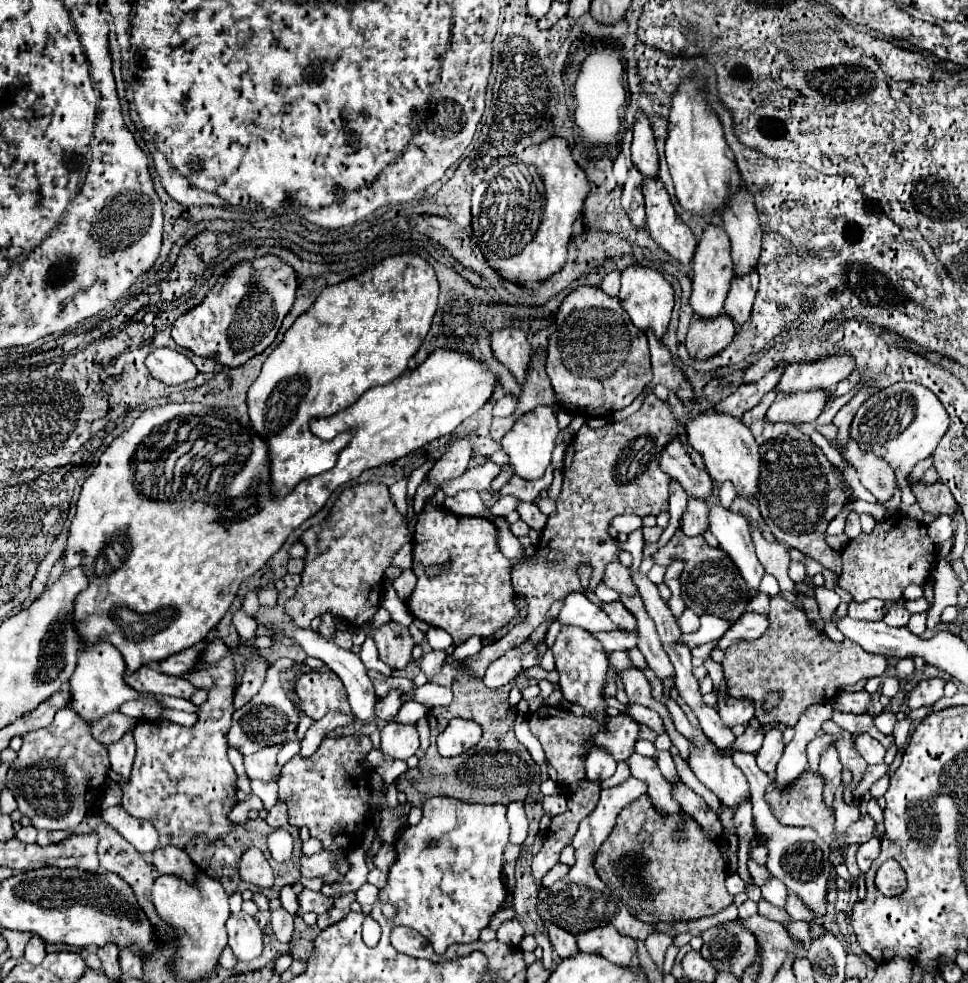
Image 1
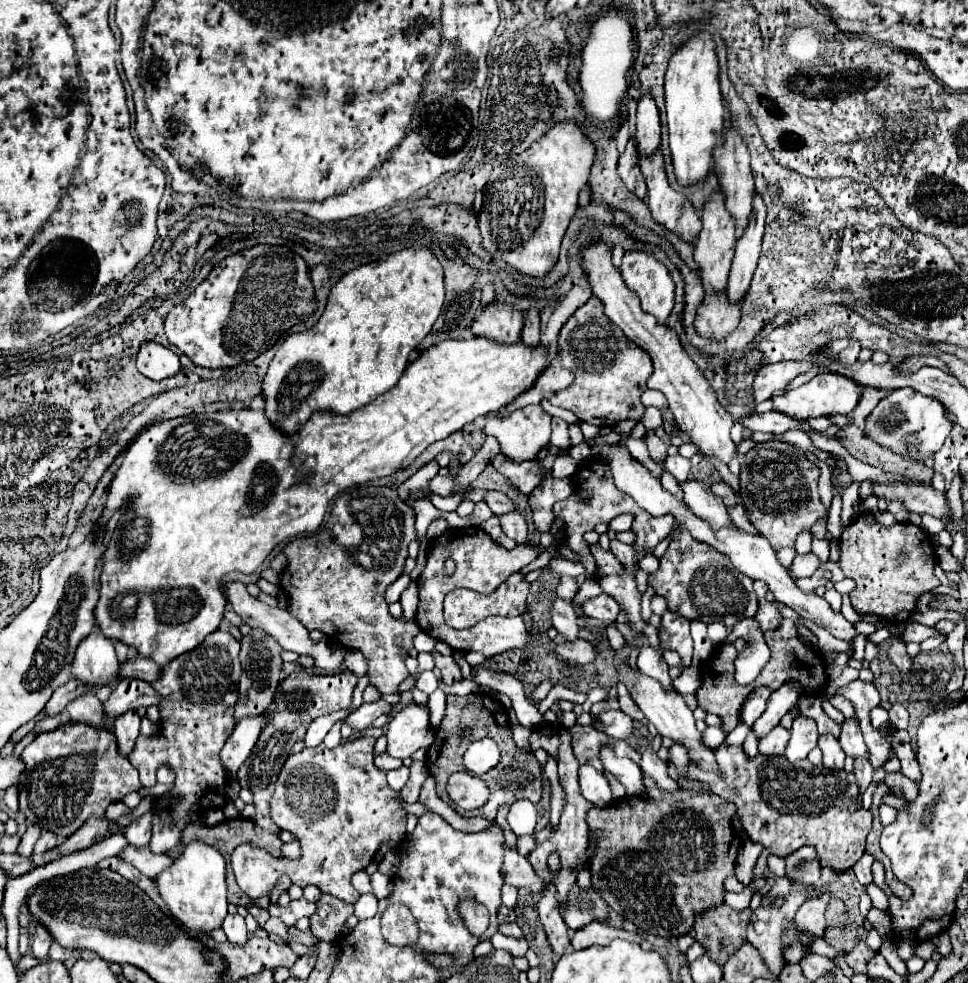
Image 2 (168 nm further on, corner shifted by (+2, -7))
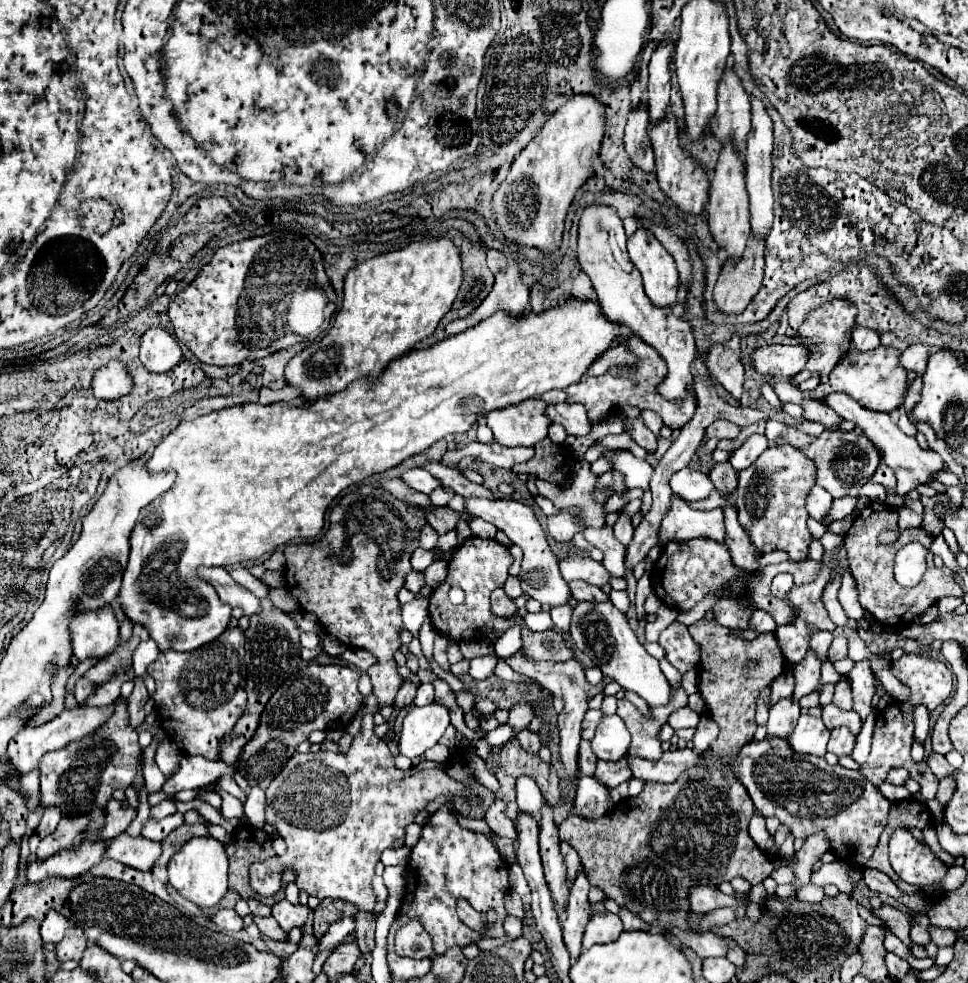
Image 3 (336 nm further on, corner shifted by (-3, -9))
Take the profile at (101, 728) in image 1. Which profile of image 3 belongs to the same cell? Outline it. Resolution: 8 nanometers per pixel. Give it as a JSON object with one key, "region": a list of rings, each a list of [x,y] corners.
{"region":[[[81,676],[81,678],[77,680],[77,684],[75,684],[75,698],[77,698],[77,702],[83,704],[83,700],[85,700],[93,690],[95,690],[95,686],[93,686],[87,678]]]}

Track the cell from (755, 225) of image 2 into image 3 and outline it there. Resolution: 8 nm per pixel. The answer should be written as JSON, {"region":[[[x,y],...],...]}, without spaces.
{"region":[[[751,98],[751,132],[747,136],[745,166],[747,166],[747,192],[751,198],[751,228],[753,234],[767,238],[773,226],[773,192],[771,192],[771,172],[773,172],[773,120],[767,114],[767,106],[759,98]]]}

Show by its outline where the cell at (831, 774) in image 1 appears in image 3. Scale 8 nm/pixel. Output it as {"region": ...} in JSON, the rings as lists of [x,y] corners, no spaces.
{"region":[[[833,728],[831,730],[831,740],[829,740],[829,746],[827,746],[827,752],[833,752],[833,754],[851,754],[853,748],[855,748],[855,742],[857,738],[851,736],[851,730],[849,728]]]}

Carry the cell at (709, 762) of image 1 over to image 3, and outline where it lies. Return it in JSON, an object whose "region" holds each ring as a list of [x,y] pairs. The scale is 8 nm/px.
{"region":[[[611,600],[607,602],[579,602],[573,608],[571,616],[571,638],[575,646],[591,658],[593,664],[603,670],[603,674],[611,676],[625,690],[637,692],[649,706],[663,706],[671,698],[671,686],[659,668],[659,660],[647,654],[647,650],[639,644],[635,632],[631,630],[627,616],[619,612]]]}

